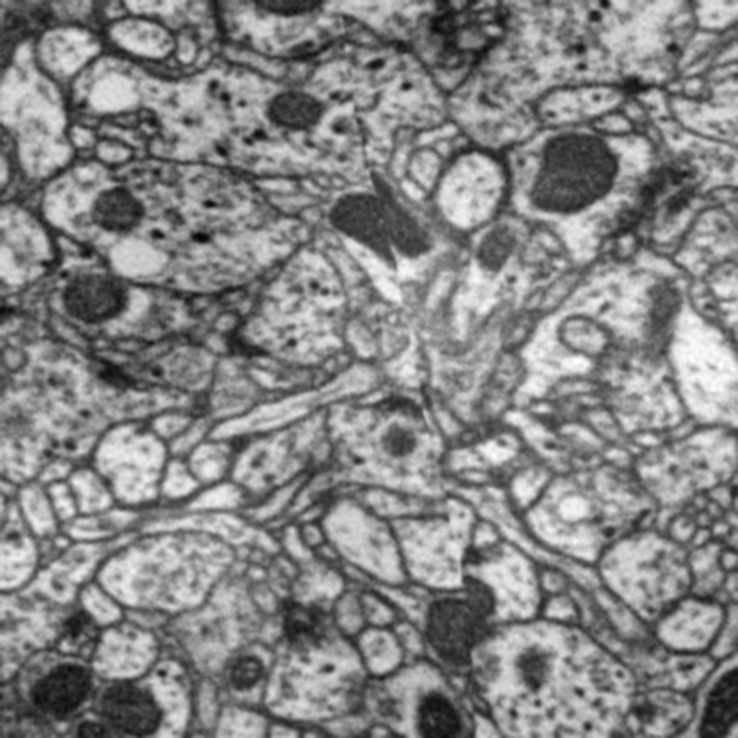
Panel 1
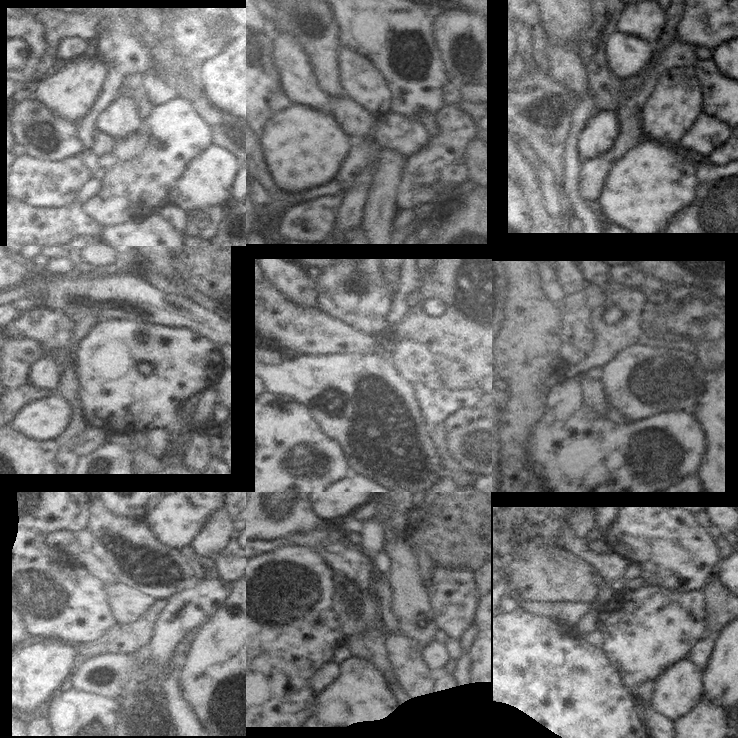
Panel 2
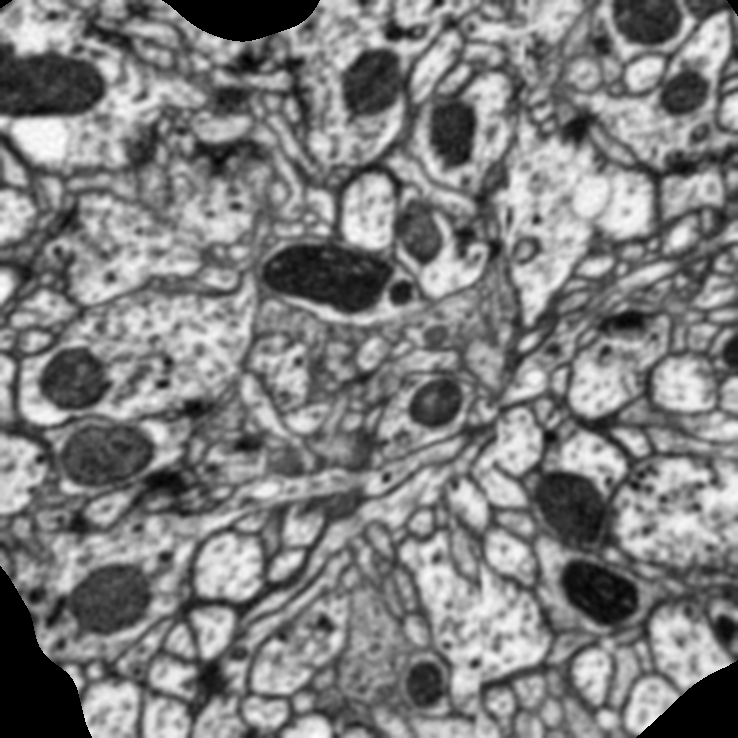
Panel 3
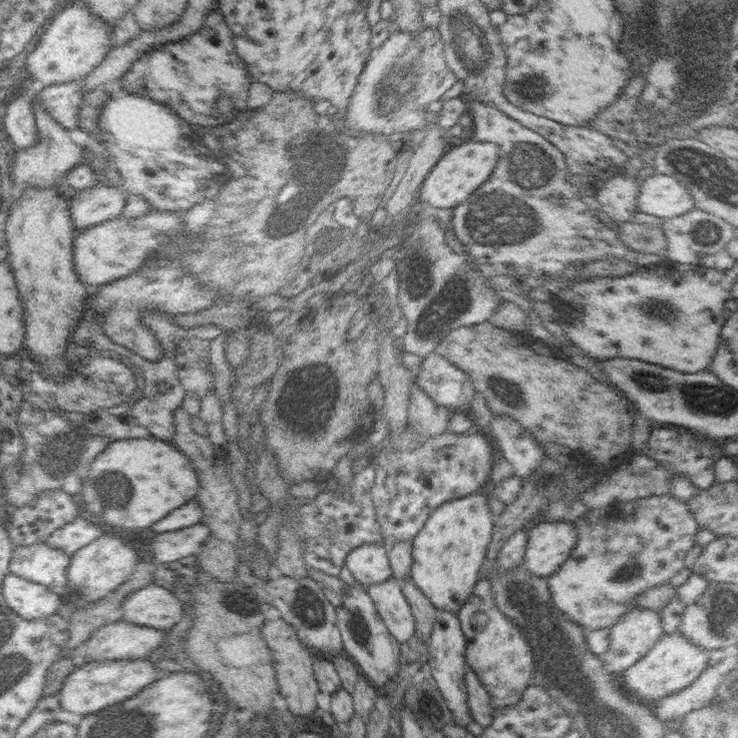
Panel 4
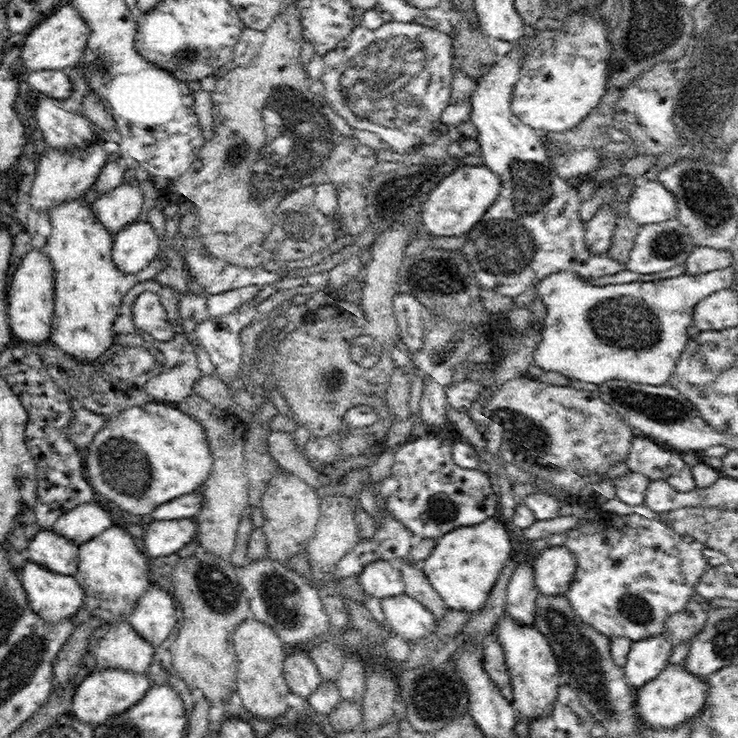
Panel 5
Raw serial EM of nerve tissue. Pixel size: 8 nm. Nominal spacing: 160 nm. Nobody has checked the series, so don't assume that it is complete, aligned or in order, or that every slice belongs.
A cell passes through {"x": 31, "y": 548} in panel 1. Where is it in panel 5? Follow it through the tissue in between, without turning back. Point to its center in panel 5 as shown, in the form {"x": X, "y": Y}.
{"x": 56, "y": 598}

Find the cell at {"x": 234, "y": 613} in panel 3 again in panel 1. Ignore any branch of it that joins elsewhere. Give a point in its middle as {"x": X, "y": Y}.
{"x": 92, "y": 494}

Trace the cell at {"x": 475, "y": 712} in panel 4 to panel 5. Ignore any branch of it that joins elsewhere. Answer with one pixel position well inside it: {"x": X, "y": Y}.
{"x": 495, "y": 661}

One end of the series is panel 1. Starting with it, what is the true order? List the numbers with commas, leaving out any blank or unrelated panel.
1, 3, 2, 4, 5

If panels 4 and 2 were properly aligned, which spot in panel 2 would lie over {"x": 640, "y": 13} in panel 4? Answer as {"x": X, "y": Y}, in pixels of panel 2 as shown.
{"x": 198, "y": 712}

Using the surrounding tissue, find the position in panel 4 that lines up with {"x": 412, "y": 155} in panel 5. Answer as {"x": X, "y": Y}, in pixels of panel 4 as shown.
{"x": 418, "y": 145}

